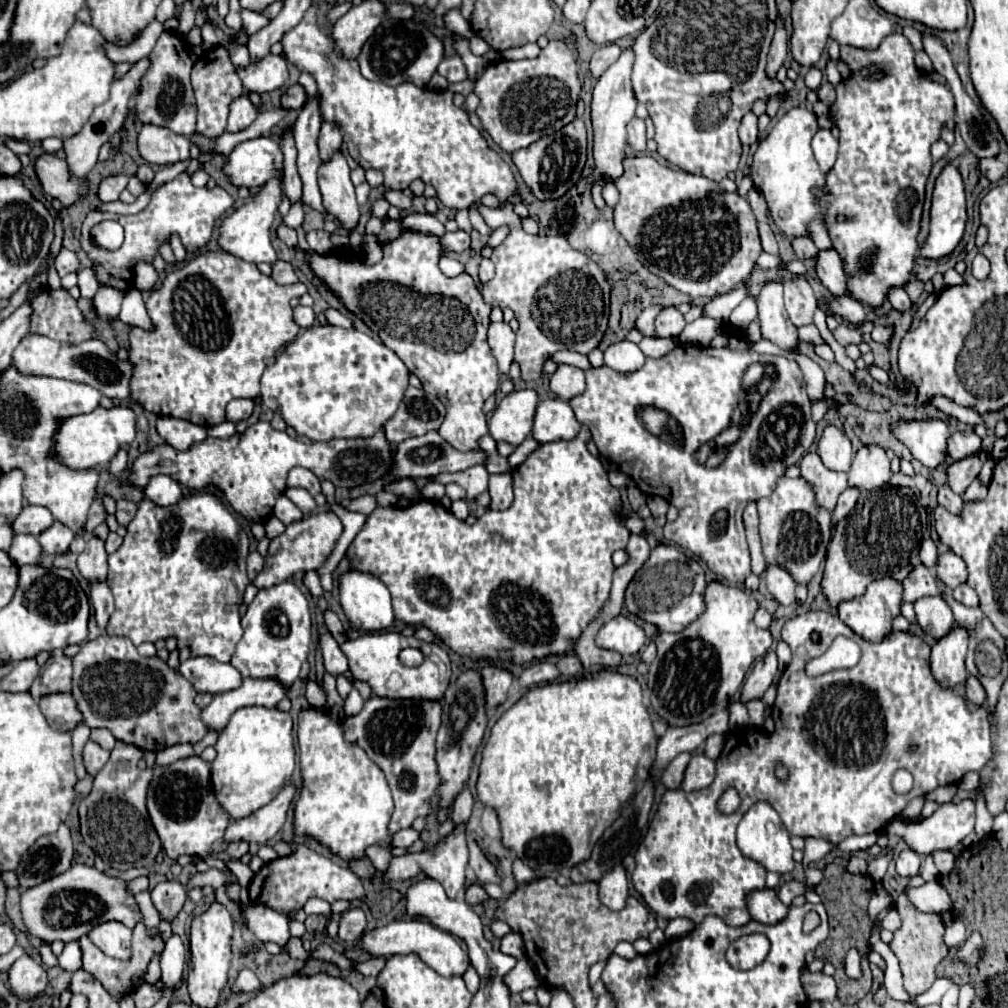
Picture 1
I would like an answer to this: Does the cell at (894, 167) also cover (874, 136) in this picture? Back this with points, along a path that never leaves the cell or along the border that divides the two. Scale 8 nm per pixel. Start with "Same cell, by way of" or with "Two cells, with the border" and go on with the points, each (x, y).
Same cell, by way of (885, 163), (884, 139), (877, 130)

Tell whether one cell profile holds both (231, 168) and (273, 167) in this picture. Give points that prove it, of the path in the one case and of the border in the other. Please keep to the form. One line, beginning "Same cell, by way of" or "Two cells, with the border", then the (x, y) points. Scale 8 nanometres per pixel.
Same cell, by way of (252, 165)

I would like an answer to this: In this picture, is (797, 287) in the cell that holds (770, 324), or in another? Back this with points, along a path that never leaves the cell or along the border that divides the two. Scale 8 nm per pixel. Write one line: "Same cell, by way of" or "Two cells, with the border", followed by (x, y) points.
Two cells, with the border (784, 283), (784, 305), (788, 317), (791, 319), (791, 322), (798, 328)

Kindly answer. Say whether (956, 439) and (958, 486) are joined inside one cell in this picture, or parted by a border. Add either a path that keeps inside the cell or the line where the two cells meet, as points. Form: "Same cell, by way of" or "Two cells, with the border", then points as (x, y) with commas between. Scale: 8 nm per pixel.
Two cells, with the border (955, 461), (960, 460), (961, 458), (968, 456), (969, 454), (974, 454), (976, 451), (982, 450), (982, 448)

